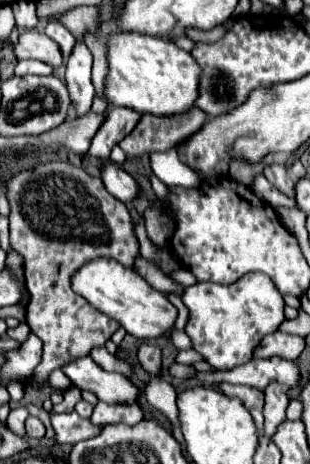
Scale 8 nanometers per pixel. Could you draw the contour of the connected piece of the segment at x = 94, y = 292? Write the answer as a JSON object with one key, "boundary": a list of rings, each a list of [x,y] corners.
{"boundary":[[[97,257],[79,271],[71,275],[71,287],[77,295],[81,295],[89,305],[93,305],[103,315],[115,319],[129,335],[137,339],[155,339],[167,333],[177,317],[177,309],[167,301],[167,297],[153,287],[131,267],[123,267],[115,259]]]}

